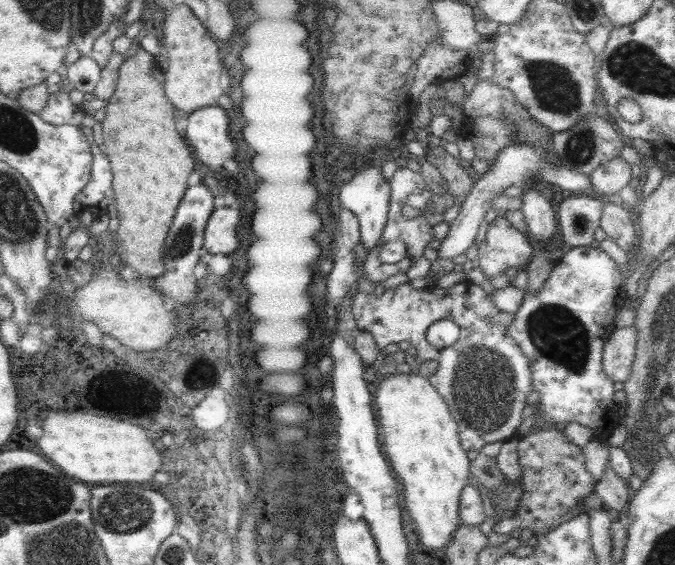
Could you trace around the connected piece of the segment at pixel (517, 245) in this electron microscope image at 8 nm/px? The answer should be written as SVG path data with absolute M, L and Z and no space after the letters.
M502 213L487 229L485 238L479 242L477 256L485 277L504 274L510 267L524 270L532 254L530 235L516 230Z

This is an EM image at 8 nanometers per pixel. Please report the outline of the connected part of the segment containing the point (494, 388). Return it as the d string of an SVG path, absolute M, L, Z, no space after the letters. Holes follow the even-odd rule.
M464 281L448 289L432 285L417 290L407 282L395 289L388 287L378 298L374 293L370 295L359 292L353 298L351 314L360 329L367 330L373 335L380 350L384 350L390 343L410 342L412 347L416 348L413 367L426 360L438 361L437 370L428 377L428 382L442 396L452 419L457 423L460 442L464 450L480 451L486 444L500 440L506 441L517 434L518 426L522 423L522 412L527 405L526 397L533 390L532 370L520 346L507 335L508 326L512 324L514 316L498 310L480 284ZM440 320L450 320L458 325L459 338L449 348L435 348L428 343L426 337L429 326Z

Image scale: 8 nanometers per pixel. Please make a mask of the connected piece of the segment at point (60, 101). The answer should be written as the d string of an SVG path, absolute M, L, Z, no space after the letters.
M58 91L49 96L48 102L46 102L46 106L41 110L39 116L44 122L56 126L71 124L82 129L82 118L85 114L80 104L74 104L68 94Z

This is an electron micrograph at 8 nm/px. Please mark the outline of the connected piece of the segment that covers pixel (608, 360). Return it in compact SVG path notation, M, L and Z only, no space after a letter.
M620 328L603 345L602 366L614 382L626 382L636 349L636 332L632 328Z

